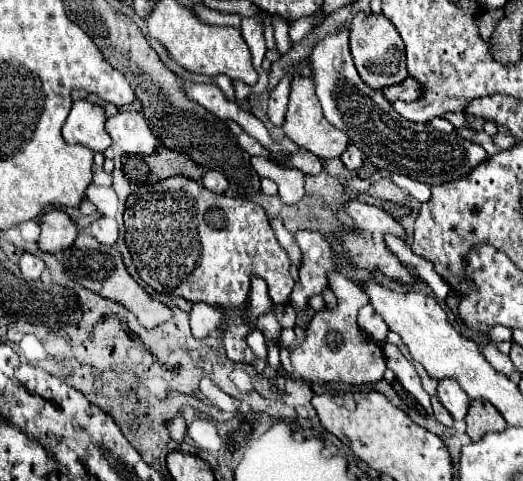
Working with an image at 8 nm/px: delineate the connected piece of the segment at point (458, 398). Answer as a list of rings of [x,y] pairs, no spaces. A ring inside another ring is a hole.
[[[444,378],[438,382],[438,398],[444,404],[444,408],[450,412],[450,416],[460,422],[464,420],[466,412],[468,412],[468,402],[470,398],[466,396],[466,392],[458,386],[458,382],[454,382],[452,378]]]

